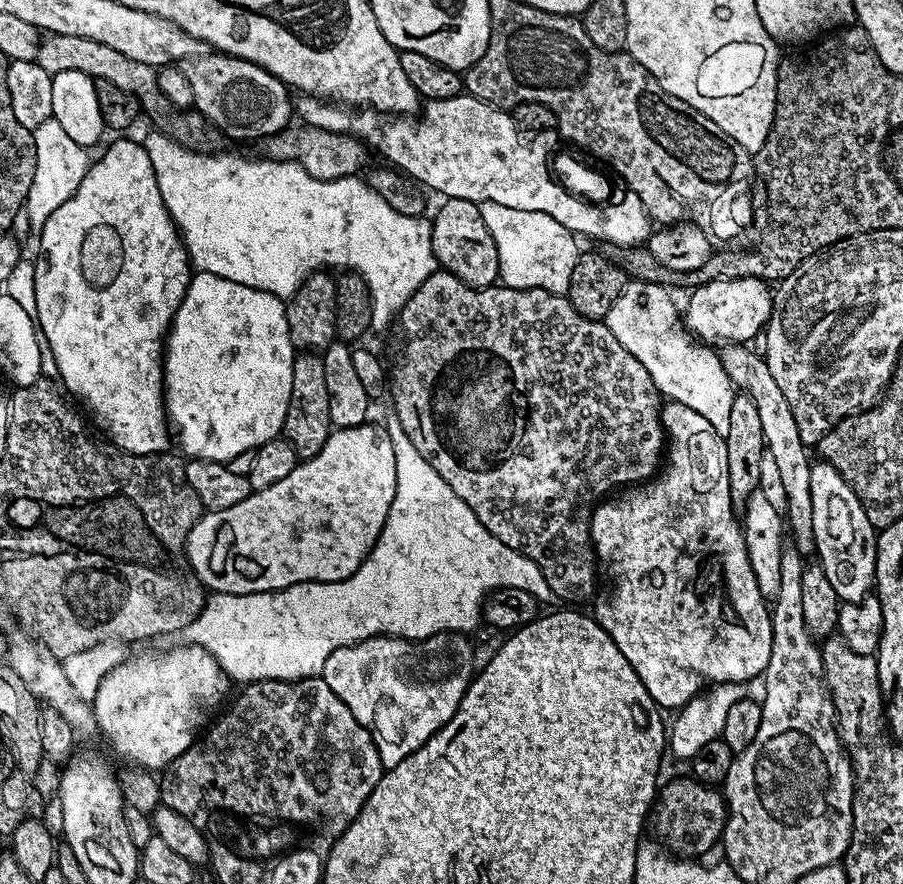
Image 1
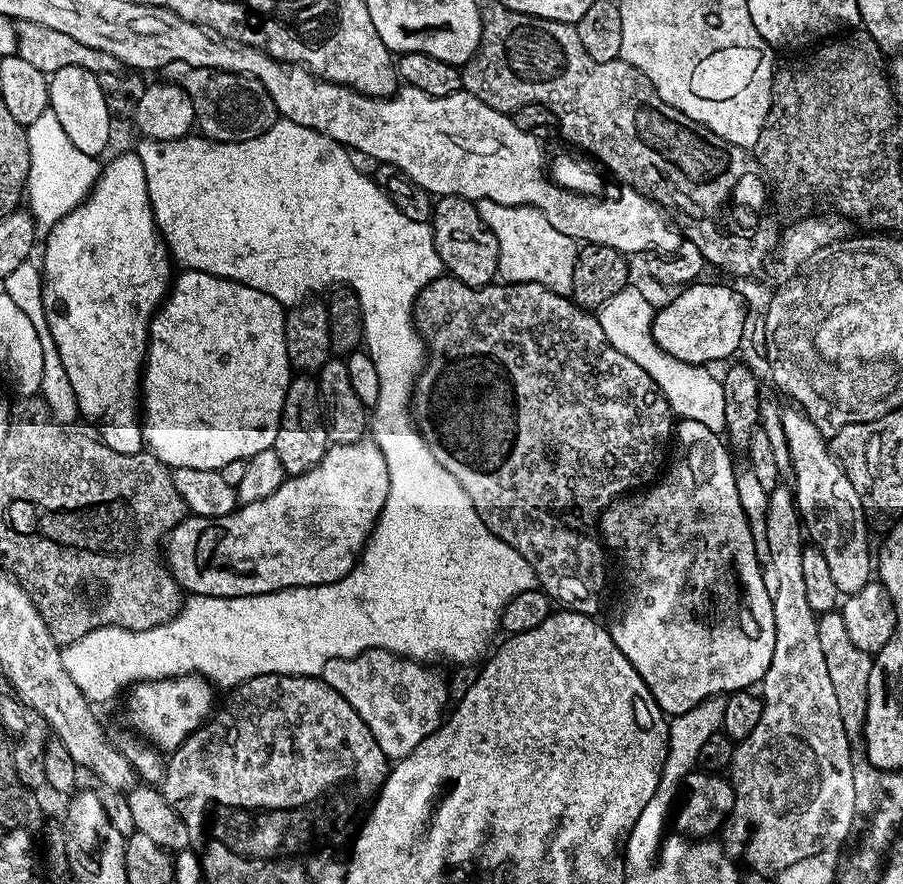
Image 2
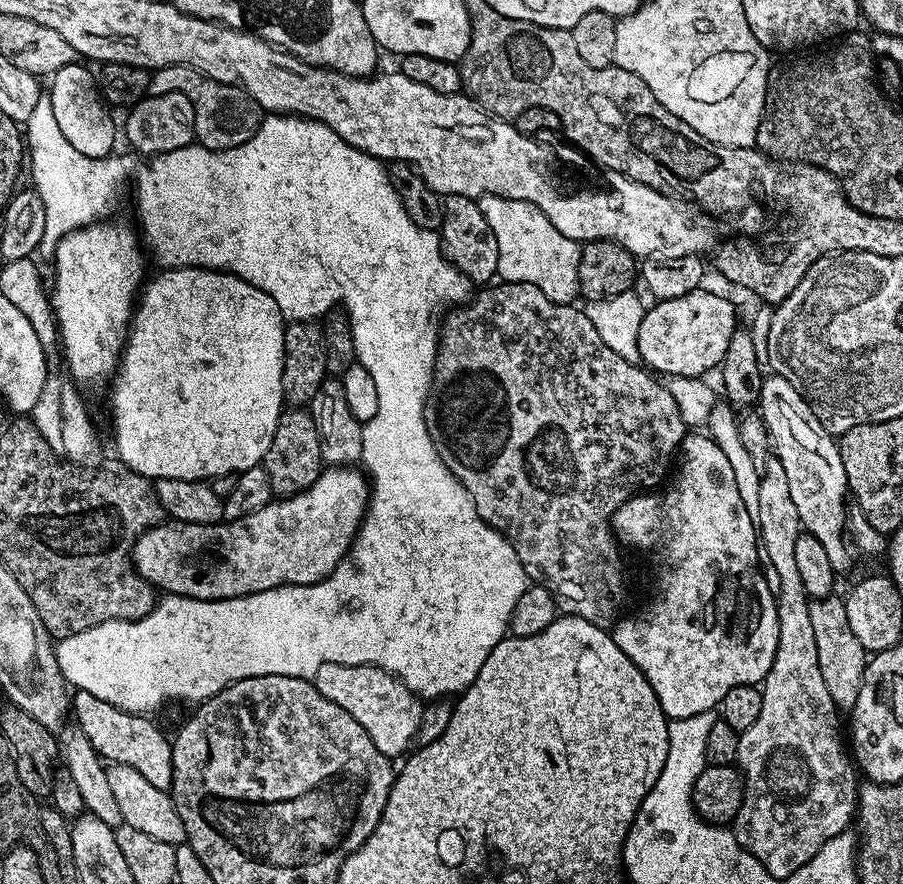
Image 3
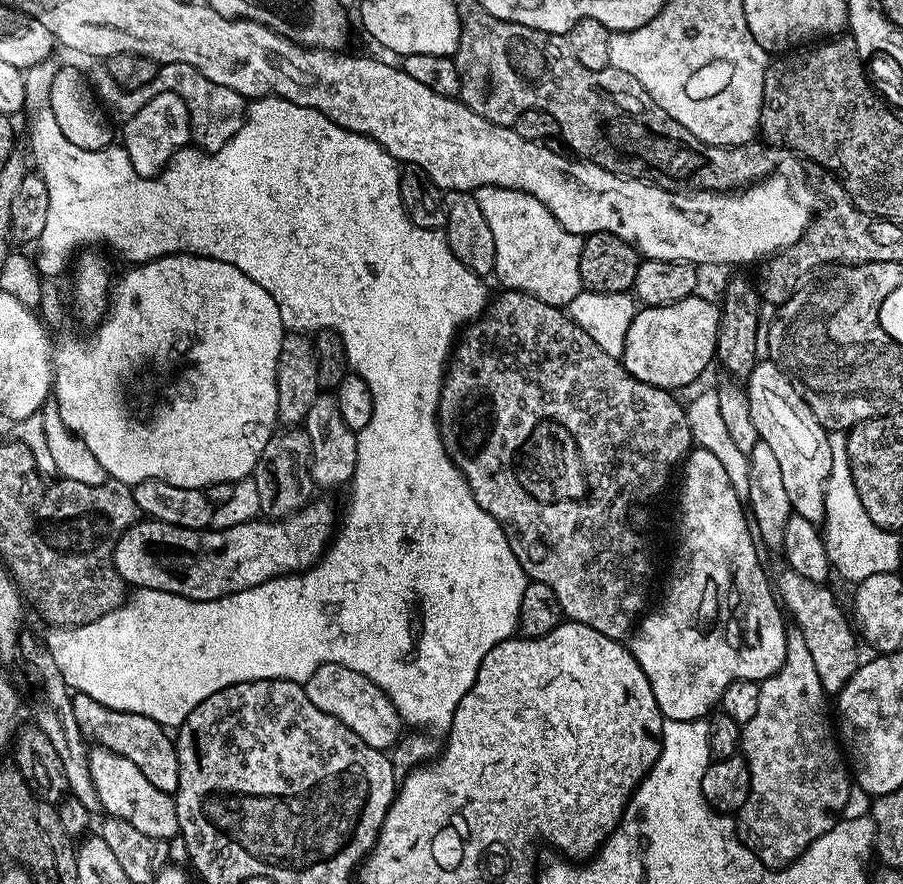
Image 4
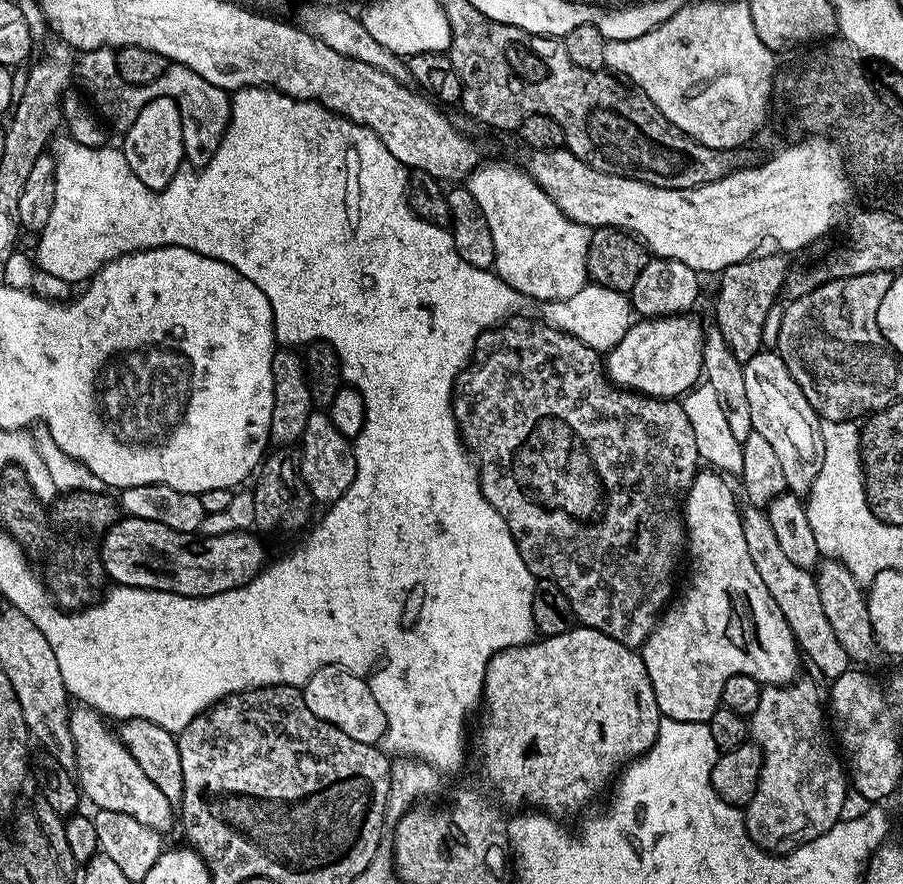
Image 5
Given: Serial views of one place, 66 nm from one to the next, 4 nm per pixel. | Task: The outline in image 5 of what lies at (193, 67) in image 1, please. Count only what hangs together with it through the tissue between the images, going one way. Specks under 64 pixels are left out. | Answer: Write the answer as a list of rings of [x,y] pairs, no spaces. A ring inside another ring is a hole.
[[[105,46],[90,50],[79,57],[78,84],[79,80],[95,111],[109,125],[112,123],[120,134],[127,132],[136,115],[142,110],[142,106],[146,106],[146,102],[159,96],[168,96],[178,106],[182,118],[185,161],[196,170],[204,168],[210,162],[210,158],[218,150],[226,134],[229,122],[232,121],[232,102],[229,93],[223,88],[206,82],[206,78],[202,78],[197,72],[181,64],[172,64],[164,71],[162,78],[146,86],[134,86],[120,77],[116,69],[116,53]]]

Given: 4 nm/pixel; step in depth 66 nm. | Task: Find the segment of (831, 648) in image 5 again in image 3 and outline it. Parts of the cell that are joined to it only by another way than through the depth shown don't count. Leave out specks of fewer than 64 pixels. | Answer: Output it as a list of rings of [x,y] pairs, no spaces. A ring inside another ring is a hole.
[[[833,594],[820,600],[812,600],[808,610],[814,630],[814,642],[818,645],[818,666],[822,666],[822,679],[826,682],[826,690],[830,690],[830,698],[837,709],[850,710],[854,702],[858,702],[864,667],[870,659],[869,653],[864,651],[862,642],[854,638],[854,630],[850,630],[850,621],[846,619],[846,606],[839,595]]]

